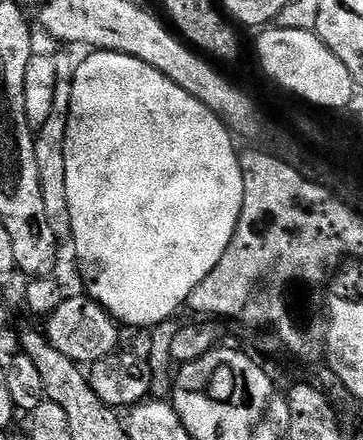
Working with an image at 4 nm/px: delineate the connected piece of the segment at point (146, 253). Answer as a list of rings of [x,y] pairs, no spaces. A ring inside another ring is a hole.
[[[92,52],[71,75],[72,99],[70,100],[69,124],[65,136],[66,160],[66,200],[69,204],[72,221],[71,239],[77,245],[77,262],[80,265],[82,280],[85,281],[87,297],[93,298],[101,308],[108,311],[117,323],[128,326],[148,326],[155,328],[161,322],[169,321],[179,306],[188,301],[190,292],[210,276],[214,264],[222,260],[222,252],[238,228],[238,216],[242,212],[243,168],[240,167],[240,154],[232,143],[233,135],[229,127],[210,108],[202,105],[197,98],[190,96],[177,82],[171,82],[162,72],[150,64],[119,52]]]

